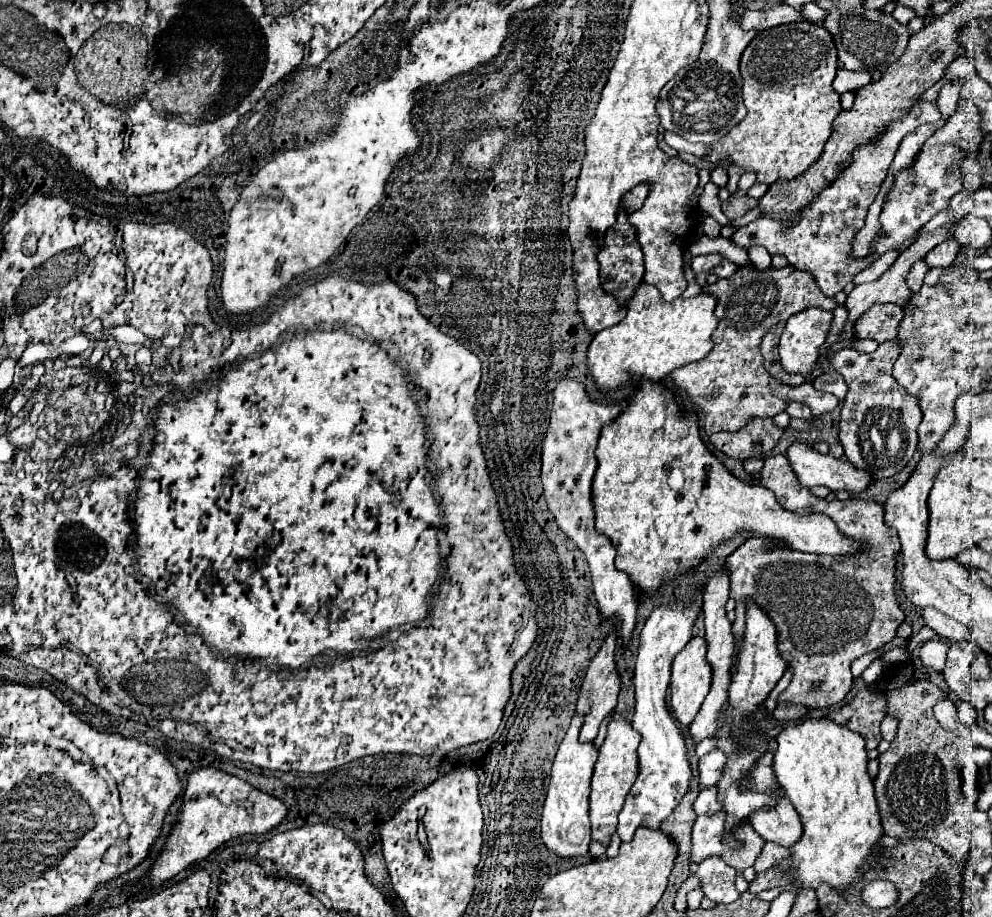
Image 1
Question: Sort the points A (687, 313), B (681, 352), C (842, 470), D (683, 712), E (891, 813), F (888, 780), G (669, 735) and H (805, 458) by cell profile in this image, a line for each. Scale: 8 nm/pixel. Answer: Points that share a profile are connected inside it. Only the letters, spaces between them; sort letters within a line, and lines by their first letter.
A B
C H
D
E F
G

